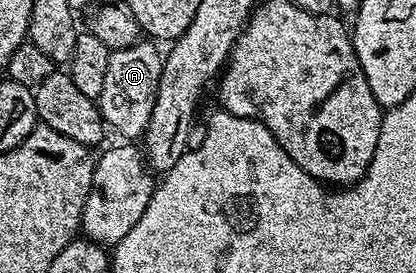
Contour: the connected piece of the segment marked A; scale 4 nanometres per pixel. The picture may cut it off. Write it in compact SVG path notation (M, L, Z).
M143 38L125 50L112 52L109 58L109 67L105 73L105 90L101 90L97 103L104 125L110 131L112 128L113 131L120 132L123 135L120 137L142 137L145 126L149 126L149 114L153 114L164 57L164 53L158 52L154 46L156 47L150 39Z

